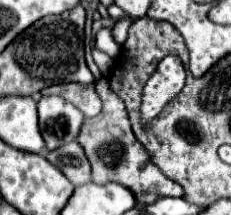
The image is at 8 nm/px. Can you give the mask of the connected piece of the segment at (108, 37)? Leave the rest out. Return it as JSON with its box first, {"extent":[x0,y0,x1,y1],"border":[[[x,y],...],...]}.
{"extent":[96,29,120,59],"border":[[[100,29],[98,31],[98,39],[96,39],[96,49],[100,49],[102,53],[110,55],[112,59],[116,59],[120,55],[120,45],[114,43],[110,29]]]}

